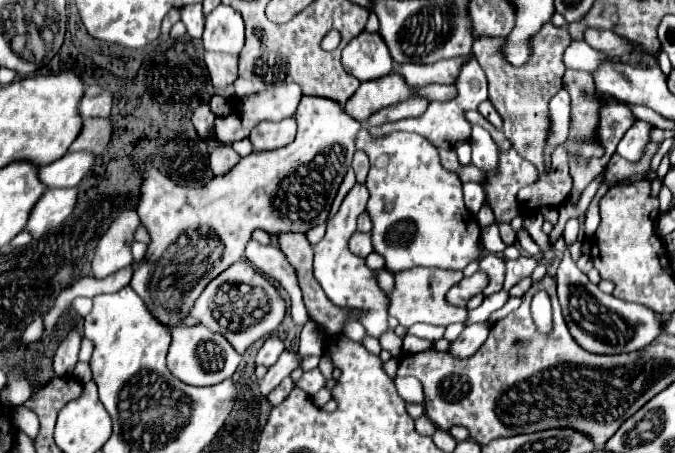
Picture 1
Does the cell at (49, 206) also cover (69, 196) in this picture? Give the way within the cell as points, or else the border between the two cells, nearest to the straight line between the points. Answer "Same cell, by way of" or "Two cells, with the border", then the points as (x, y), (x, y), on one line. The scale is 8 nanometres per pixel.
Same cell, by way of (59, 205)

